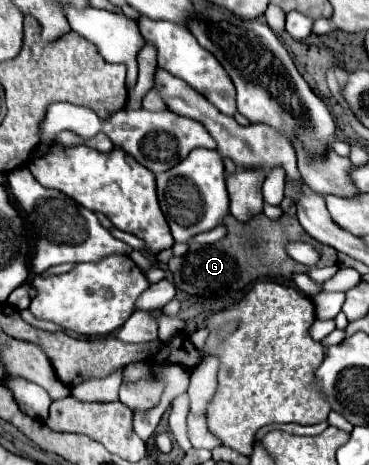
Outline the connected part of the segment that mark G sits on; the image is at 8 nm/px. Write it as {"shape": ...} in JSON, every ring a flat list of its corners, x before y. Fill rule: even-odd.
{"shape":[[264,213,256,215,248,223,238,223,232,215,224,217,224,225,228,227,228,235,214,243,214,245,198,245,190,243,190,249,182,257,172,257,168,261,168,271,172,275,174,287,198,301,222,301,222,299,236,299,236,293,244,291,246,285,256,281,258,277,284,277,290,279,294,273,308,273,310,267,296,263,288,253,286,245,292,241,304,241,314,245,320,251,320,261,316,267,336,265,336,251,332,247,320,245,318,241,310,239,306,231,300,227,296,217,284,215,278,221,268,219],[254,241,264,241,264,249,254,245]]}

